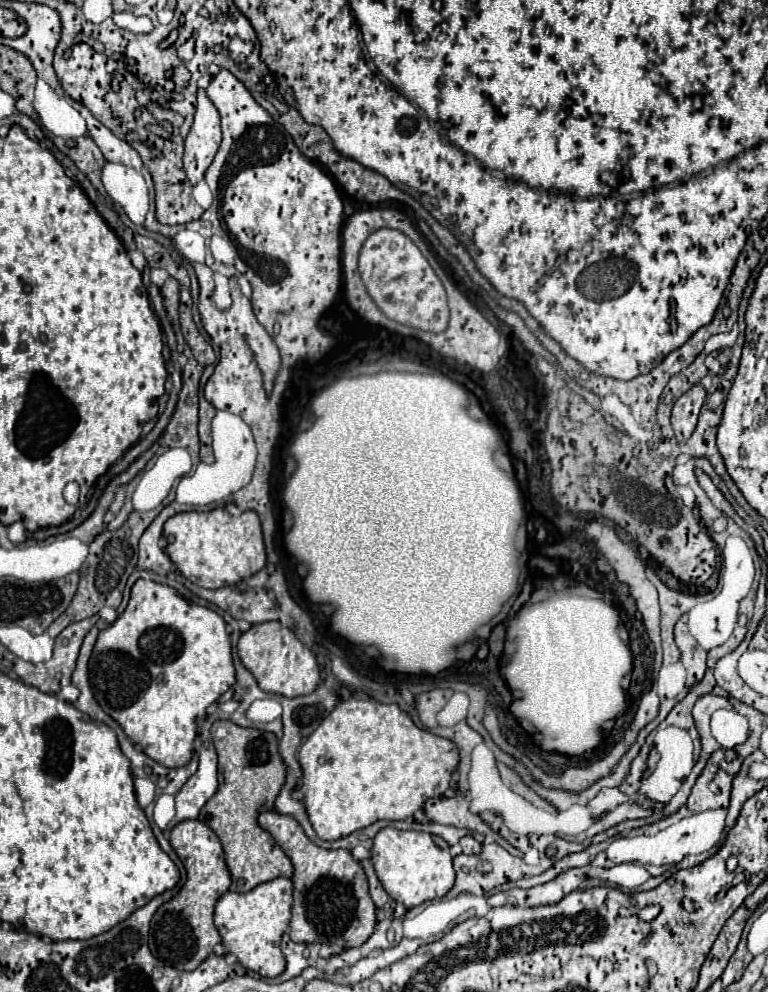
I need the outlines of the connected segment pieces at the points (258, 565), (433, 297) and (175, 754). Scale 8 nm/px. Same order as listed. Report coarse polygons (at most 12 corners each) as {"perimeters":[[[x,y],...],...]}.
{"perimeters":[[[224,508],[166,520],[166,554],[202,588],[266,564],[260,518]],[[402,232],[360,250],[360,276],[390,320],[446,330],[444,286]],[[152,580],[90,686],[148,758],[190,762],[234,682],[224,618]]]}

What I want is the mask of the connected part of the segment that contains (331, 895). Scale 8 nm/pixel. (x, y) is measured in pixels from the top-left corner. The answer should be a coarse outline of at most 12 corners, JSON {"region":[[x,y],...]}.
{"region":[[262,812],[294,866],[288,936],[362,946],[376,906],[348,850]]}

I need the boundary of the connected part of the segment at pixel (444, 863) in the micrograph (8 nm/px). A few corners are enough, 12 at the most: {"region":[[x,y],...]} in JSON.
{"region":[[382,828],[370,860],[406,908],[454,886],[450,846]]}

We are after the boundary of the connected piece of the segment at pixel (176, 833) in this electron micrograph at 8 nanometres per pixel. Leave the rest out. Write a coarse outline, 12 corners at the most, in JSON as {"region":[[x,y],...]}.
{"region":[[176,824],[186,882],[156,910],[150,952],[196,970],[220,942],[212,922],[232,880],[218,836]]}

